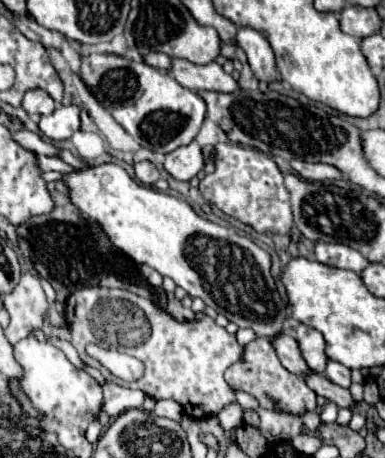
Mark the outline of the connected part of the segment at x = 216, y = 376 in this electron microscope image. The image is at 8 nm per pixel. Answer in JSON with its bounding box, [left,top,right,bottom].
[66,287,244,419]

